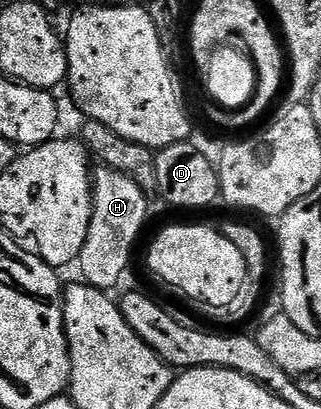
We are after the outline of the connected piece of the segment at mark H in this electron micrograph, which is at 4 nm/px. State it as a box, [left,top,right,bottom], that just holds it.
[79,166,149,290]

